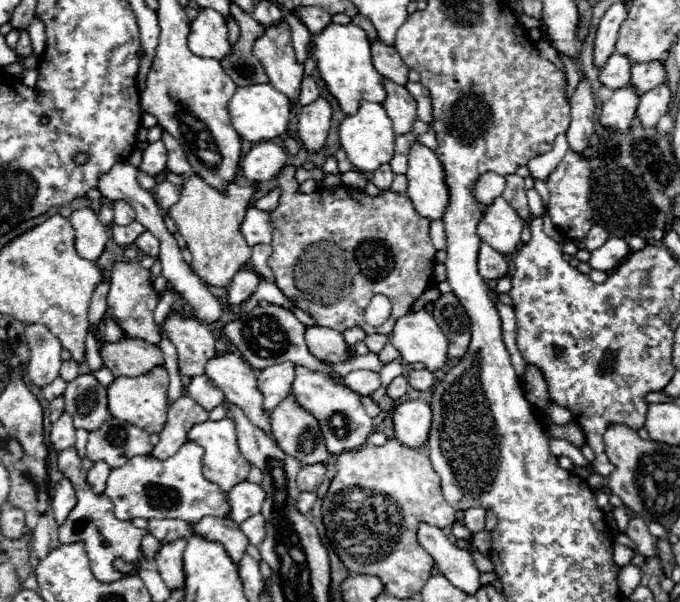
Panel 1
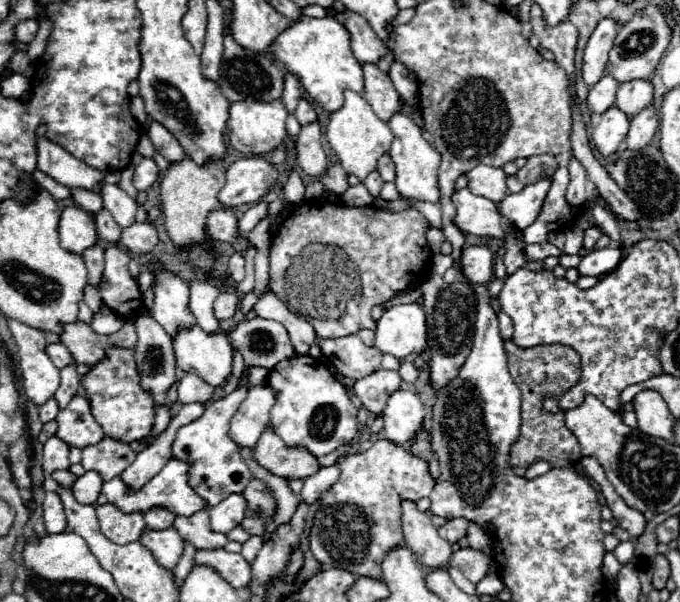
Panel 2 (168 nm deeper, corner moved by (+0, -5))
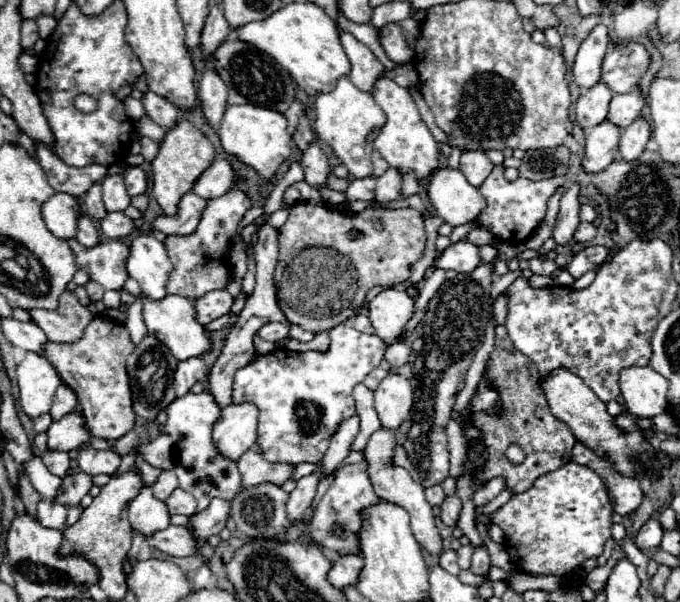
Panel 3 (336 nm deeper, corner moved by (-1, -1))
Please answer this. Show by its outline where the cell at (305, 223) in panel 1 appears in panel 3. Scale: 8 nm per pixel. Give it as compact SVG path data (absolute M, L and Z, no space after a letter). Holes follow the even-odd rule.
M299 201L291 207L287 223L279 229L279 263L275 269L277 303L289 323L301 325L305 331L321 333L333 329L339 323L357 315L369 289L377 285L399 285L409 279L411 265L423 257L425 251L425 225L423 215L417 209L375 211L365 209L361 213L341 213L329 205L311 205ZM373 219L383 223L381 229L373 227ZM349 231L357 231L357 237L349 237Z

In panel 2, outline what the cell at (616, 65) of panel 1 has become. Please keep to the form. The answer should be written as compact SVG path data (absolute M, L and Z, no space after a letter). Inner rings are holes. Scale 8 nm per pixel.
M604 75L596 85L590 87L588 93L588 107L592 113L604 113L606 109L610 109L616 101L616 91L618 91L618 81L612 75Z

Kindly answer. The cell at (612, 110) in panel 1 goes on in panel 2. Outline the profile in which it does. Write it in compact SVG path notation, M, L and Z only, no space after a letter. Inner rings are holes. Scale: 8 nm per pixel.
M610 107L608 111L604 111L600 115L600 121L592 129L592 141L594 141L596 149L604 157L616 153L622 139L628 133L628 125L630 125L628 115L624 111L620 111L618 107Z

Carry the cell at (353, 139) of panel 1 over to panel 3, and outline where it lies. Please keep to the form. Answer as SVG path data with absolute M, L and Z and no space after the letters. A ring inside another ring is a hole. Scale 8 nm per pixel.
M341 77L333 91L315 95L315 131L321 141L325 141L341 163L349 169L355 179L363 179L373 175L371 153L373 153L373 135L381 125L385 125L383 109L373 101L373 97L361 89L357 89L349 77Z

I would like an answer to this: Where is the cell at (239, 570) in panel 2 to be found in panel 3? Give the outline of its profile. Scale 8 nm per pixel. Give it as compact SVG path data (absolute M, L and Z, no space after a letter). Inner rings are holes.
M169 525L161 531L155 531L153 535L147 535L145 541L163 551L163 553L169 553L169 555L175 555L175 557L185 557L185 555L193 555L197 553L195 549L195 539L189 537L189 531L185 527L175 527L175 525Z

